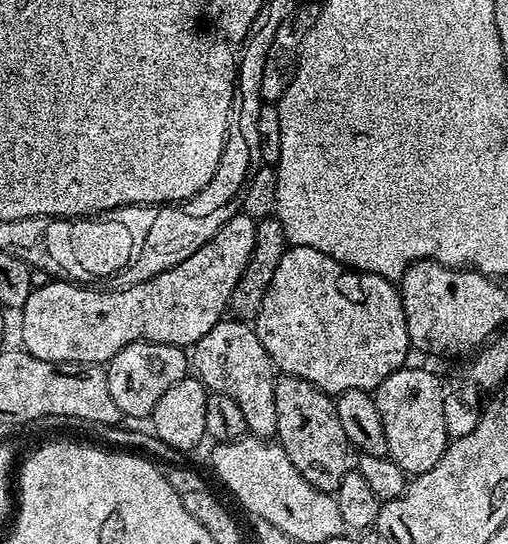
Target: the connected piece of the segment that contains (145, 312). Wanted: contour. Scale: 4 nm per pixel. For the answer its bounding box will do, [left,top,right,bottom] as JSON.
[19,212,257,364]

